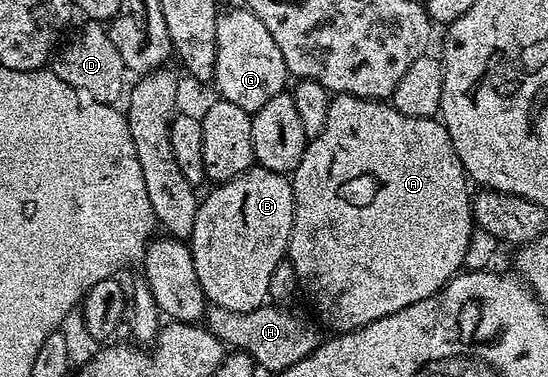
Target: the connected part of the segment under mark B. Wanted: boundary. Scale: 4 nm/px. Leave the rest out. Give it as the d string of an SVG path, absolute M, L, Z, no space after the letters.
M253 167L233 181L217 184L213 189L216 190L196 206L194 231L190 238L198 283L211 304L242 313L254 311L269 300L270 275L274 275L274 267L285 260L288 252L288 240L294 223L291 180L283 173Z

